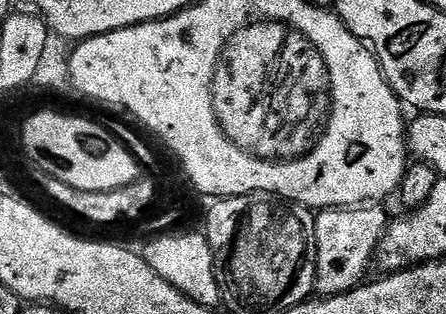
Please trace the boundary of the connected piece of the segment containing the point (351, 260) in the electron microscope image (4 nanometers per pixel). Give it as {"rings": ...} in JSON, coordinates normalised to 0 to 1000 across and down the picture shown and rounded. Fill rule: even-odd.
{"rings":[[[805,653],[783,666],[744,659],[711,675],[704,726],[713,854],[704,920],[715,943],[738,946],[791,927],[823,885],[821,860],[841,834],[848,783],[870,720],[870,694],[852,662],[848,653]]]}

